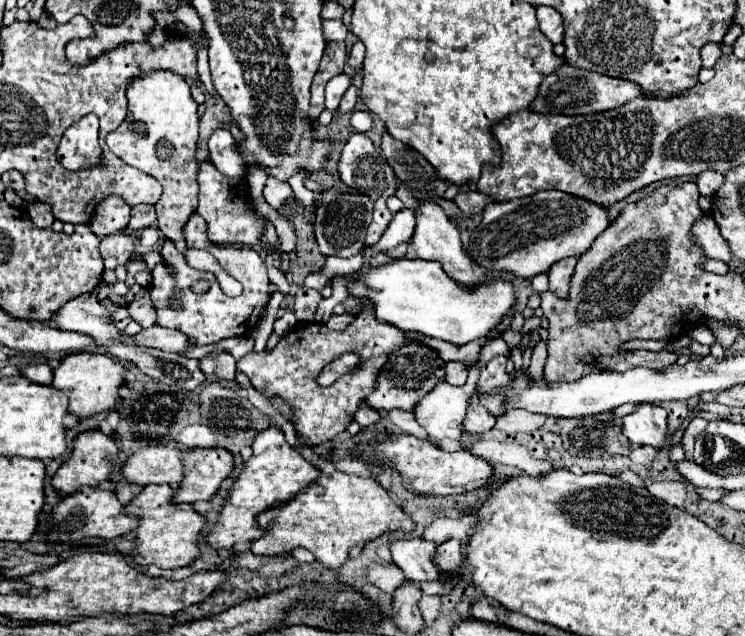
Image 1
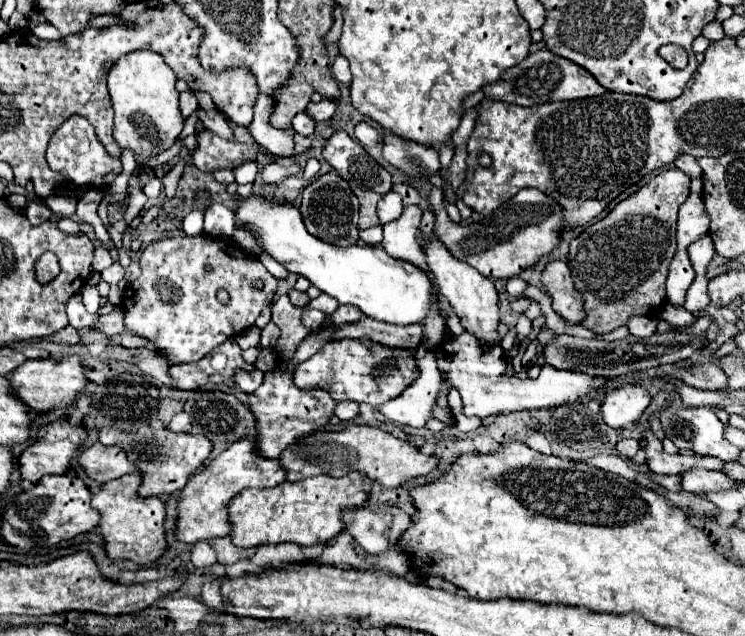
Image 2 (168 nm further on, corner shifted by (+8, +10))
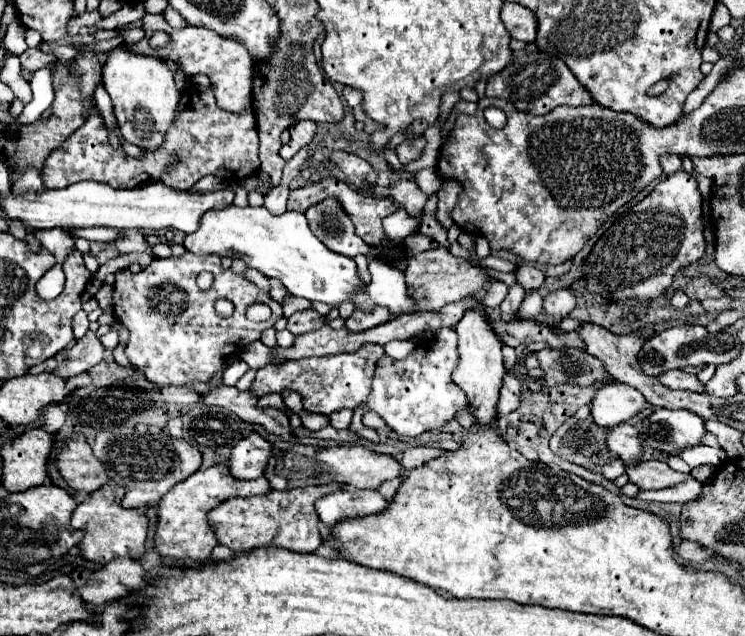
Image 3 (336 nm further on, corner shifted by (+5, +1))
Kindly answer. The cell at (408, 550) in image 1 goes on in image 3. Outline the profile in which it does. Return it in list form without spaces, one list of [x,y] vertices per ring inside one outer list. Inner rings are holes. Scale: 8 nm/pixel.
[[[341,489],[315,501],[315,509],[325,531],[329,531],[337,521],[345,517],[373,515],[385,507],[387,501],[375,489]]]

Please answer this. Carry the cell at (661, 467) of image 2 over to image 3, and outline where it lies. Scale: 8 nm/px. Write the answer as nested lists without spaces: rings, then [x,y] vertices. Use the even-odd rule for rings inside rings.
[[[627,421],[615,425],[613,429],[605,429],[605,445],[629,465],[635,465],[635,461],[639,461],[639,455],[643,453],[643,441],[637,429]]]

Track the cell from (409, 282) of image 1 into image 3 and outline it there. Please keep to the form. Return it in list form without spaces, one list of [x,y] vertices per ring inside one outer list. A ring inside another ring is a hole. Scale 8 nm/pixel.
[[[237,207],[219,209],[205,213],[201,217],[199,229],[185,235],[185,249],[195,255],[219,255],[243,259],[249,269],[257,269],[269,279],[277,279],[283,287],[295,295],[309,301],[323,301],[329,305],[341,305],[345,301],[355,301],[359,309],[371,309],[373,305],[385,305],[393,315],[407,311],[407,287],[403,271],[387,265],[379,259],[368,262],[371,276],[369,285],[357,279],[355,261],[327,249],[309,229],[303,213],[287,211],[279,217],[271,215],[265,207]]]

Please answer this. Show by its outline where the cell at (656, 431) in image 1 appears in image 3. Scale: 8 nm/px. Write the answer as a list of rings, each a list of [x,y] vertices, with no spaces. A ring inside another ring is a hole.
[[[607,383],[597,389],[591,401],[591,417],[599,427],[613,427],[629,421],[645,407],[643,395],[623,383]]]

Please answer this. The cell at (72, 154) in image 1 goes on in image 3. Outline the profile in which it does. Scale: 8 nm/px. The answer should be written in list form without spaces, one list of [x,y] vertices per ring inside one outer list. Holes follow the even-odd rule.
[[[189,87],[181,93],[177,115],[157,151],[143,151],[137,159],[113,149],[101,113],[97,107],[91,107],[87,121],[45,159],[41,179],[45,189],[61,189],[79,181],[99,181],[115,189],[135,189],[145,181],[163,181],[175,189],[191,189],[205,175],[217,175],[221,179],[233,179],[237,175],[237,181],[251,177],[259,171],[257,149],[257,121],[251,109],[243,113],[219,111],[213,87],[205,91]]]

